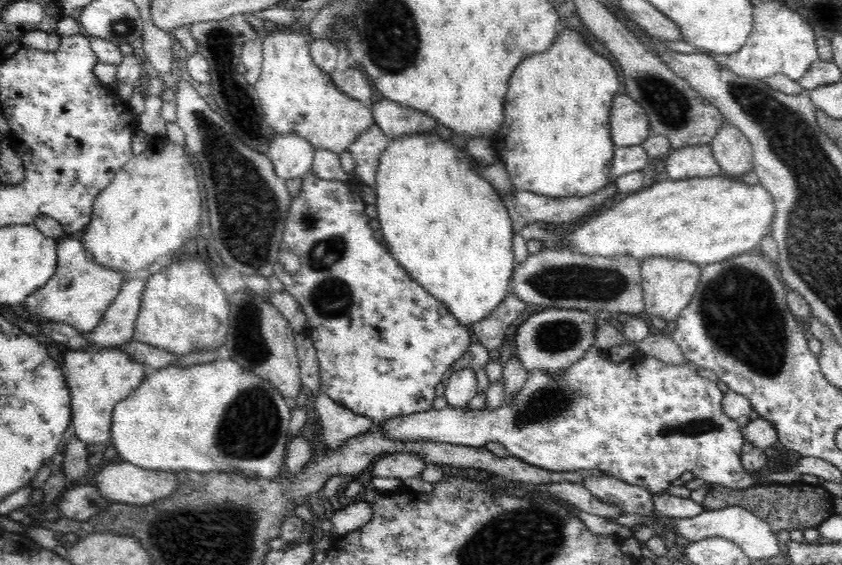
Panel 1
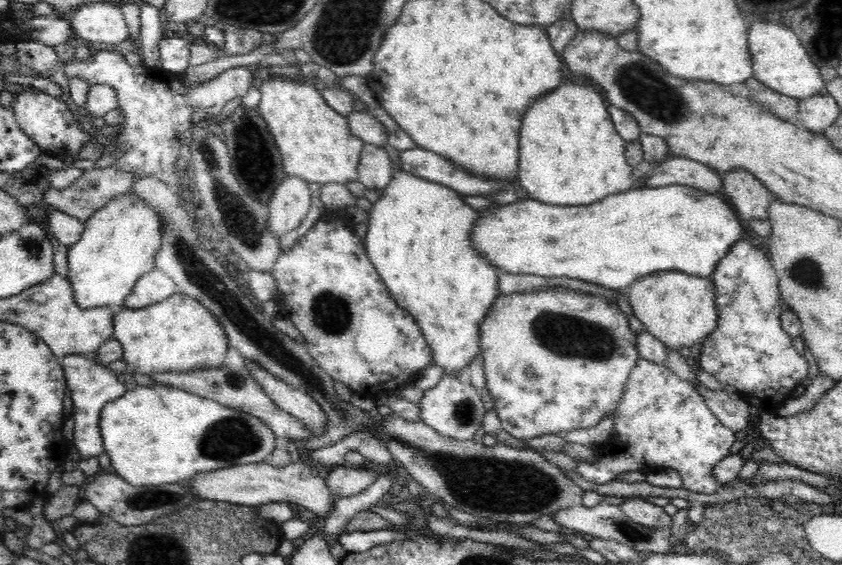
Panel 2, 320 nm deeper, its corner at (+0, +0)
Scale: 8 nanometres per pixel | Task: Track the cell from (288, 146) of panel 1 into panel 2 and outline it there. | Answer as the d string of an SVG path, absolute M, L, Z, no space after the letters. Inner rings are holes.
M284 176L267 206L270 232L278 238L292 232L306 218L310 204L308 183L297 176Z

